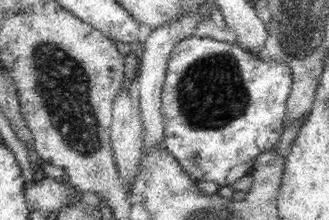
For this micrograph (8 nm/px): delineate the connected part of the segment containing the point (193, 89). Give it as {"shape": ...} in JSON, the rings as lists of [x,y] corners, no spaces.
{"shape":[[[198,36],[182,39],[172,50],[162,86],[163,145],[195,182],[212,181],[220,188],[232,186],[251,173],[258,155],[274,149],[289,117],[285,103],[292,87],[290,68],[276,59],[252,55],[223,39]]]}

